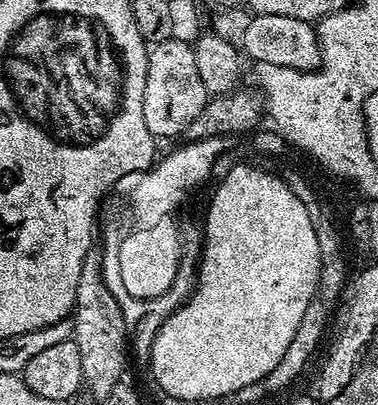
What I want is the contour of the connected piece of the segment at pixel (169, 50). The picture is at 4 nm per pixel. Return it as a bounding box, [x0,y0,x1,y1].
[142,37,210,140]

